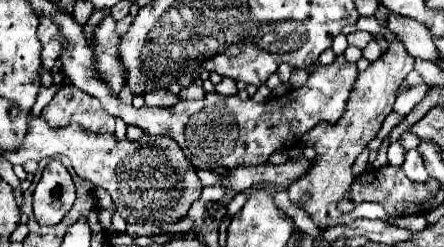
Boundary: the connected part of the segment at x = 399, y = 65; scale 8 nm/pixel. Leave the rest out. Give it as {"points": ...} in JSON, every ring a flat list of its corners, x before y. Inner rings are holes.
{"points":[[396,40,390,44,390,48,368,66,366,72,358,74,358,80,350,92,350,100,348,100,348,108,342,114,342,118,334,124,318,124,318,128,312,128,306,136,302,136,302,144,304,146,312,146,318,154,316,164,308,170,308,174,304,174,300,180,292,182,288,188,290,194,290,202,294,206,302,206,306,210,306,214,312,218,312,222,318,228,332,228,332,226,342,226,348,224,356,218,368,218,368,220,390,220,390,216,386,216,384,208,378,204,360,204,358,208,352,210,352,214,344,214,336,208,338,200,344,196,344,192,348,190,348,186,354,180,352,174,352,164,356,160,356,156,364,150,364,146,370,144,372,138,376,138,378,130,382,128,384,118,392,112,394,108,394,100,396,100,396,92,400,88,400,84,404,82,404,78,414,70,414,58,406,52,406,48,402,48,402,42],[302,196,310,196,306,202,302,202]]}

